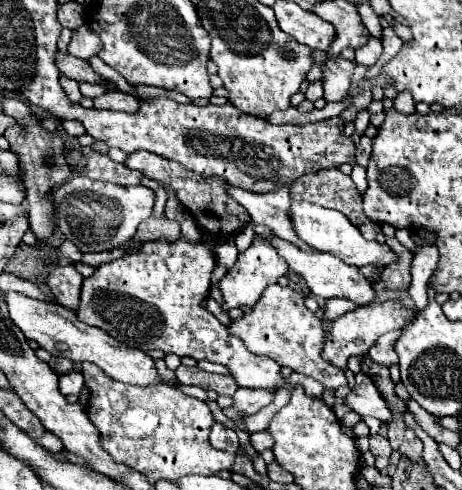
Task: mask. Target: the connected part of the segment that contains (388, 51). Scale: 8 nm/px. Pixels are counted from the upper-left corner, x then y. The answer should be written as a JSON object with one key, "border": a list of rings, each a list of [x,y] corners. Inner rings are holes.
{"border":[[[387,27],[387,29],[383,31],[383,53],[381,53],[381,57],[377,59],[377,63],[375,63],[371,69],[367,69],[365,79],[377,77],[377,75],[381,73],[381,69],[385,67],[385,63],[387,63],[389,59],[393,59],[393,57],[399,53],[401,47],[403,47],[403,41],[397,37],[397,33],[395,33],[391,27]]]}

